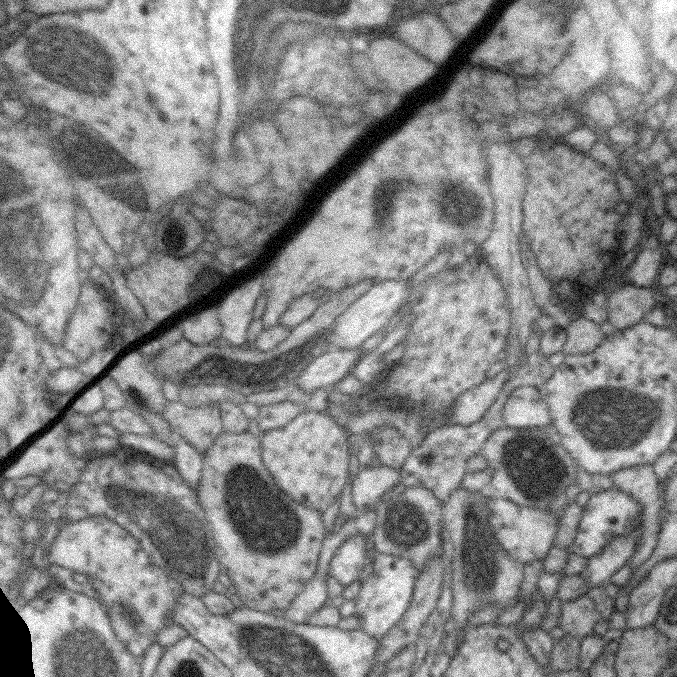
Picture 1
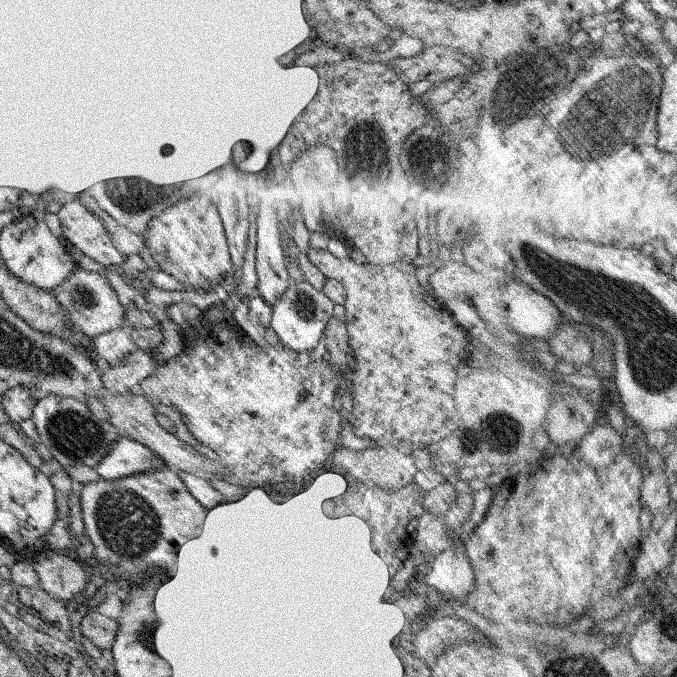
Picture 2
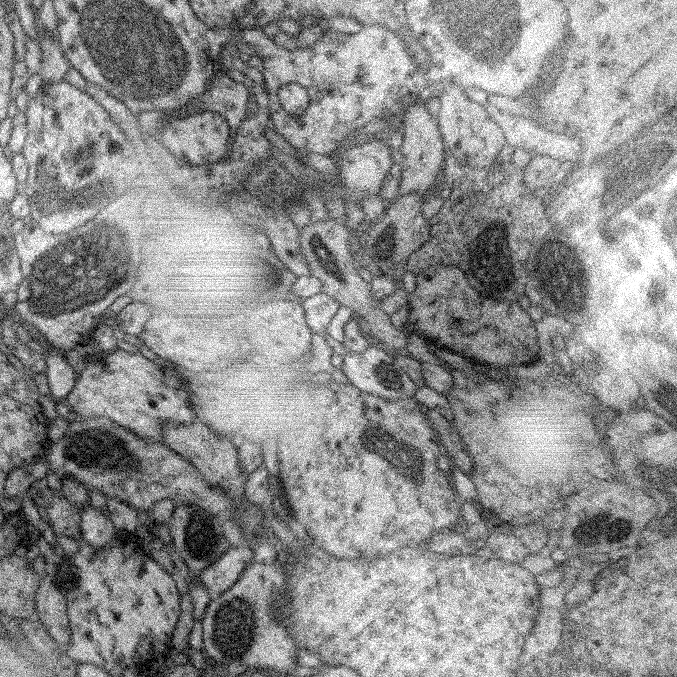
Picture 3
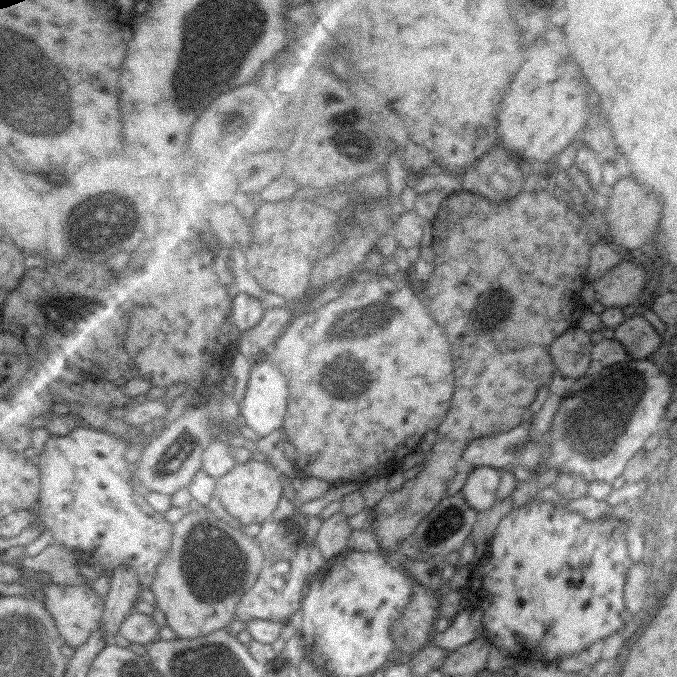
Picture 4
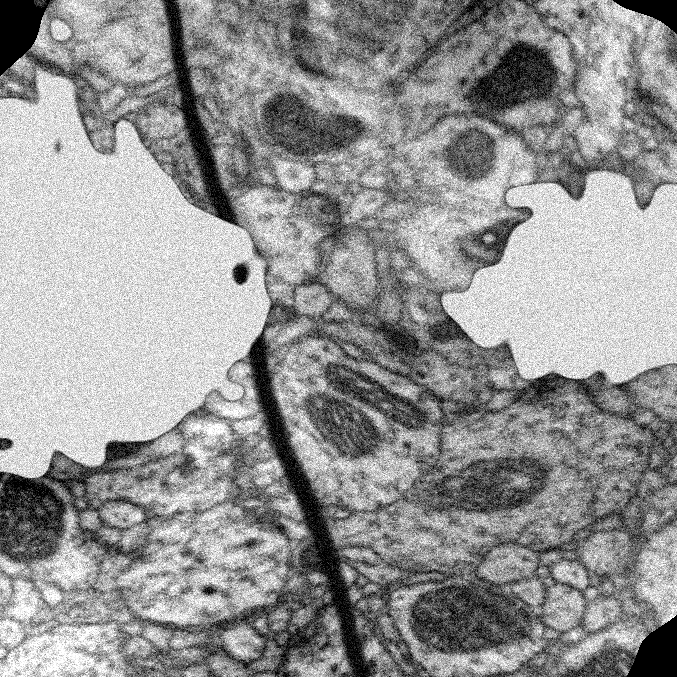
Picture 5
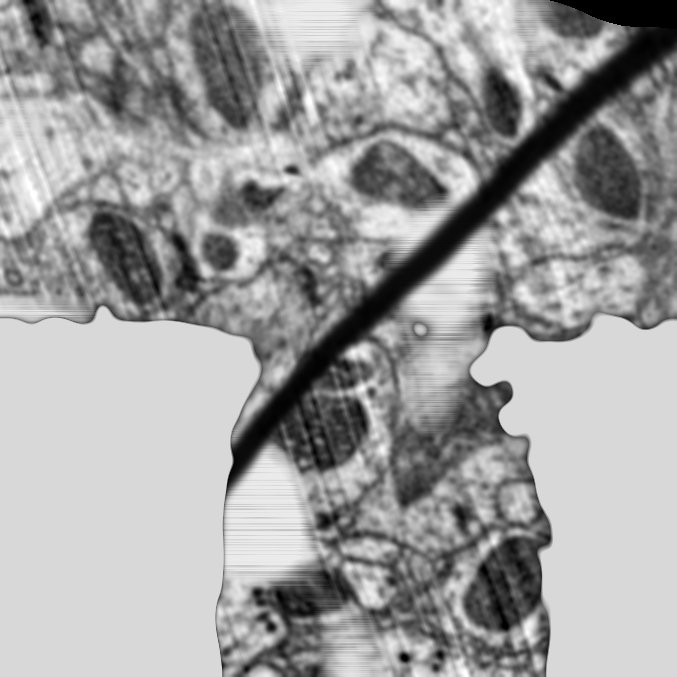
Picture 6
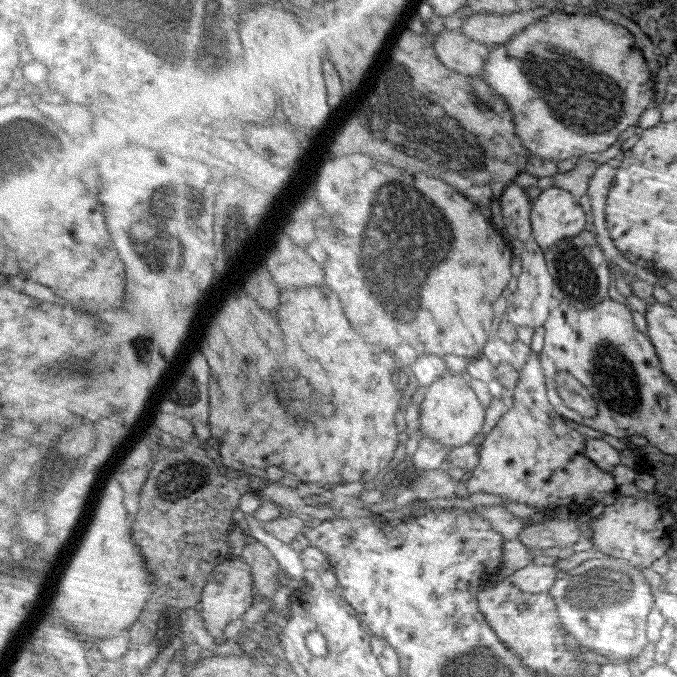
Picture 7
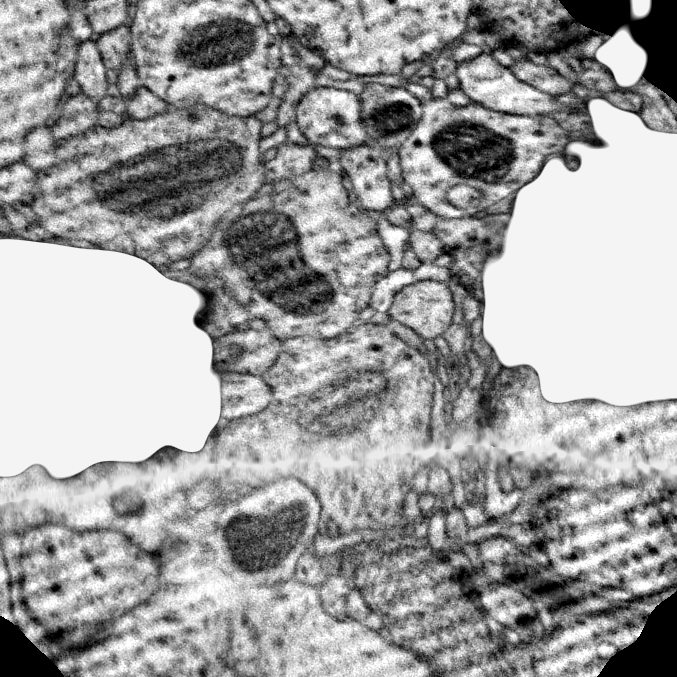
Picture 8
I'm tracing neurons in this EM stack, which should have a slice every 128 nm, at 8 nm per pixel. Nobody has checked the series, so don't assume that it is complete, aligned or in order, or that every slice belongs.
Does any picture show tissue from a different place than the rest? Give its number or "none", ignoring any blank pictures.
none

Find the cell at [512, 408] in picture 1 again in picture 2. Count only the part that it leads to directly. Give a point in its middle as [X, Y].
[133, 456]

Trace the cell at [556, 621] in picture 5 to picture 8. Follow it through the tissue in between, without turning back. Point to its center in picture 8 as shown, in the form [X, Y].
[114, 45]

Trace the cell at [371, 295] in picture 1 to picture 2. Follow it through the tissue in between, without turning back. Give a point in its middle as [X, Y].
[302, 318]

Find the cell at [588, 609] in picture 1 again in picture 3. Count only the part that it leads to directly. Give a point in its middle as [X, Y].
[64, 519]

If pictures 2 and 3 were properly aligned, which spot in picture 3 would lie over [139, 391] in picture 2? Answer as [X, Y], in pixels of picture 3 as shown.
[265, 488]

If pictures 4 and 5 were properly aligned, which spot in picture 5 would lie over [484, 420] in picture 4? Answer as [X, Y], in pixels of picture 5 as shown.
[395, 540]

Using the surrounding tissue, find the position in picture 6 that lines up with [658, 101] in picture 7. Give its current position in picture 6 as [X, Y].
[499, 659]

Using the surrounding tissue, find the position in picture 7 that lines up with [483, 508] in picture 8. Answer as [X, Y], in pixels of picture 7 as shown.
[297, 550]

